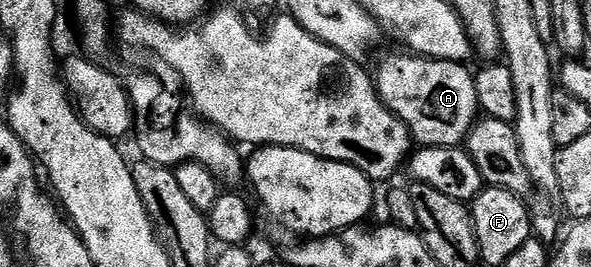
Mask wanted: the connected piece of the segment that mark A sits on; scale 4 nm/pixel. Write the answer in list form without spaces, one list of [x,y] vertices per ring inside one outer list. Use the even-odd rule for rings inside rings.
[[[413,54],[386,55],[378,63],[376,86],[382,103],[397,119],[404,121],[410,131],[411,140],[423,147],[456,147],[465,144],[480,115],[478,98],[476,97],[475,72],[469,71],[466,63],[453,63],[443,59],[415,57]]]

